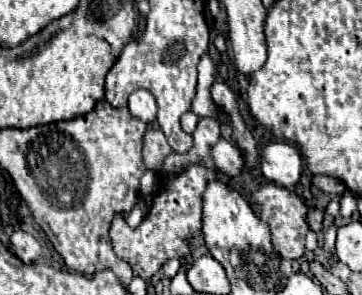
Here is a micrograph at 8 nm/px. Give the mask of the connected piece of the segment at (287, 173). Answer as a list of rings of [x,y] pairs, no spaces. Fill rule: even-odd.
[[[273,141],[261,151],[263,175],[281,187],[293,187],[303,171],[303,159],[295,145],[287,141]]]

